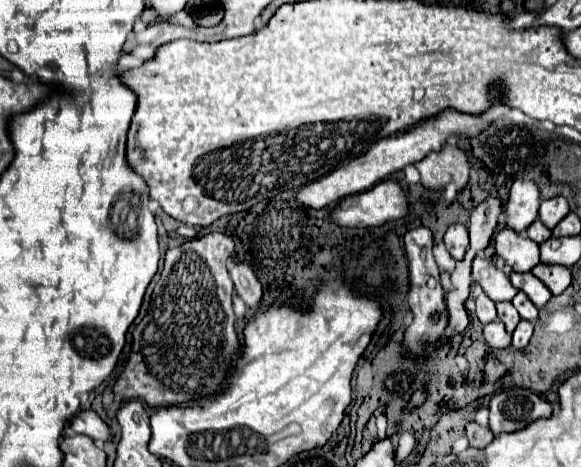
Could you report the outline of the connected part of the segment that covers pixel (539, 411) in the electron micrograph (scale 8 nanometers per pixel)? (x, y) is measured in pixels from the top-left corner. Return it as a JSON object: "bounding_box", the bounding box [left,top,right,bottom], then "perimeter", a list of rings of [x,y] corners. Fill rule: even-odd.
{"bounding_box":[489,388,551,434],"perimeter":[[[509,388],[495,394],[489,410],[489,428],[493,434],[521,430],[529,422],[551,414],[551,406],[541,396],[525,388]]]}

